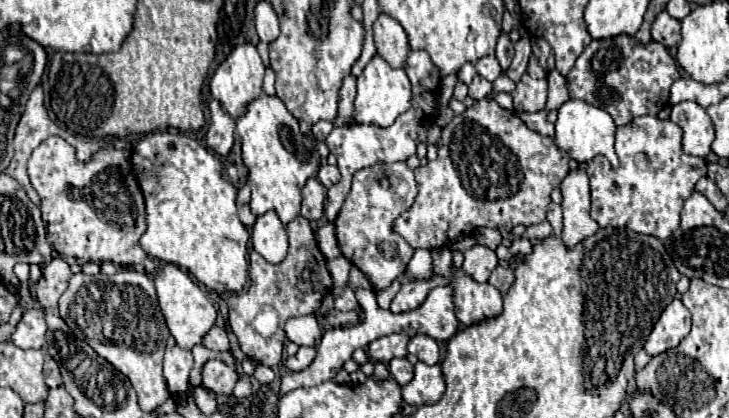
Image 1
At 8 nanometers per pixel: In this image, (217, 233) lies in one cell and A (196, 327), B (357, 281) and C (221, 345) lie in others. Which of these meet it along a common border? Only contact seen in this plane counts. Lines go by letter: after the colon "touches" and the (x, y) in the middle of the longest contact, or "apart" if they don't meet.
A: touches (188, 274)
B: apart
C: apart

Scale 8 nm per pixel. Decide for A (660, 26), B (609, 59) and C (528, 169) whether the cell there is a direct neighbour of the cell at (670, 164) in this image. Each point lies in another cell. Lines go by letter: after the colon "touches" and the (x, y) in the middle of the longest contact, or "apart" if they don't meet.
A: apart
B: touches (636, 117)
C: apart

